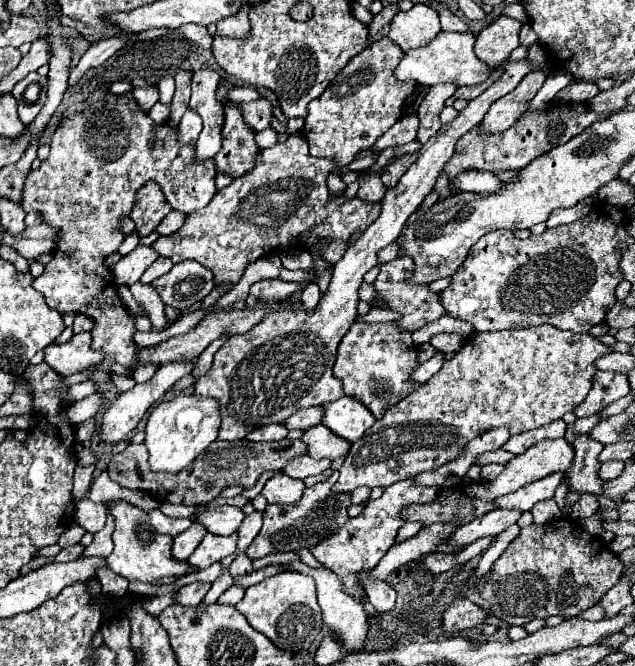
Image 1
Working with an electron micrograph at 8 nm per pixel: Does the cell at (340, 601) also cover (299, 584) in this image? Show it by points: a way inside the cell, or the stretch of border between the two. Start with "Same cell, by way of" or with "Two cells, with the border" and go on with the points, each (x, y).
Two cells, with the border (287, 569), (313, 577), (324, 624)

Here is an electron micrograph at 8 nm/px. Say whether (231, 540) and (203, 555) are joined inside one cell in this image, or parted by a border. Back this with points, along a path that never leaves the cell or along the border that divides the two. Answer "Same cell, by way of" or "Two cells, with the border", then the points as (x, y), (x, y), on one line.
Same cell, by way of (218, 550)

